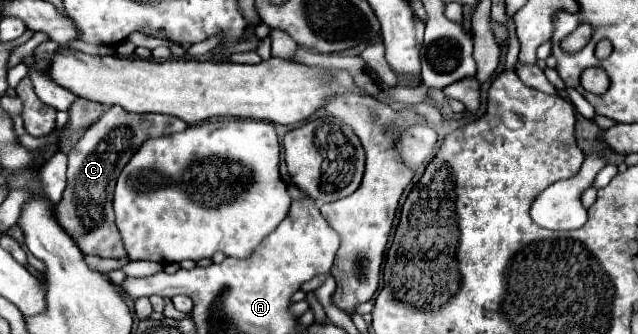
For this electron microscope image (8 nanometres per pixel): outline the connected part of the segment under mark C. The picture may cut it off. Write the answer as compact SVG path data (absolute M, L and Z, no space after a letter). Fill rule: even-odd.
M114 105L104 111L104 115L84 131L84 135L74 143L68 153L68 187L64 189L61 200L54 204L54 217L58 225L76 241L82 253L122 259L124 245L120 241L118 229L114 225L114 211L112 211L112 193L116 179L122 167L130 161L132 153L148 139L148 137L162 137L176 131L184 131L188 125L178 117L156 115L156 113L128 113L120 105ZM120 129L126 129L126 137ZM76 193L76 197L74 197Z

